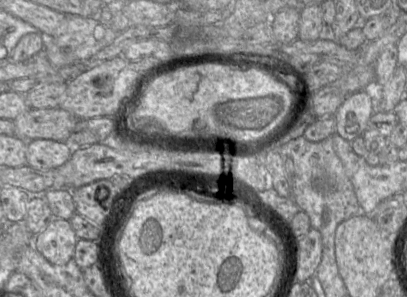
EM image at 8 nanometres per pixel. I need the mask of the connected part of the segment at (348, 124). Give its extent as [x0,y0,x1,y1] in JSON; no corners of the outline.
[336,90,373,141]

